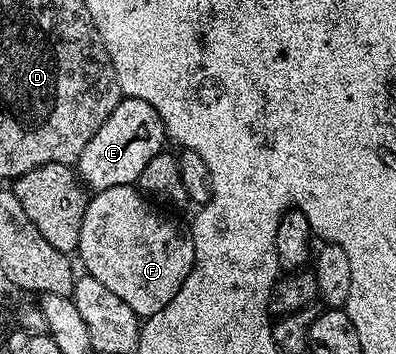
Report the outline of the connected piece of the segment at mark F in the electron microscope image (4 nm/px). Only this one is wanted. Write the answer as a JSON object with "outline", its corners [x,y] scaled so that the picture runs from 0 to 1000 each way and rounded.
{"outline":[[[331,523],[247,534],[215,571],[215,605],[199,653],[192,723],[215,746],[212,768],[250,788],[260,811],[301,833],[321,867],[364,901],[412,879],[432,845],[462,811],[472,777],[487,763],[487,684],[457,661],[457,647],[437,624],[424,624],[379,559]]]}

